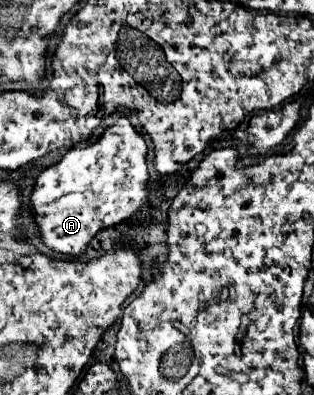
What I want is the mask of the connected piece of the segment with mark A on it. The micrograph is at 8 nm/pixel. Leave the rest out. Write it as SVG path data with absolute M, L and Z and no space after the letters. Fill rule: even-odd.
M120 117L118 123L106 129L106 133L92 147L70 149L60 163L44 169L38 175L34 191L30 195L30 209L34 221L38 223L38 231L44 245L68 257L86 255L90 241L100 229L126 221L132 213L138 211L142 203L146 203L148 197L146 181L148 181L148 165L146 165L144 137L130 125L128 117Z

